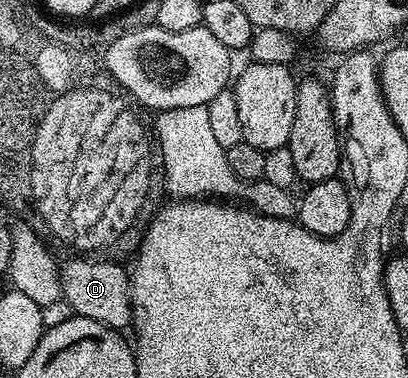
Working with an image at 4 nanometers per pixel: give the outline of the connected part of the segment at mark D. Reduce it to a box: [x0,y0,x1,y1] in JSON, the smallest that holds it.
[62,259,132,330]

